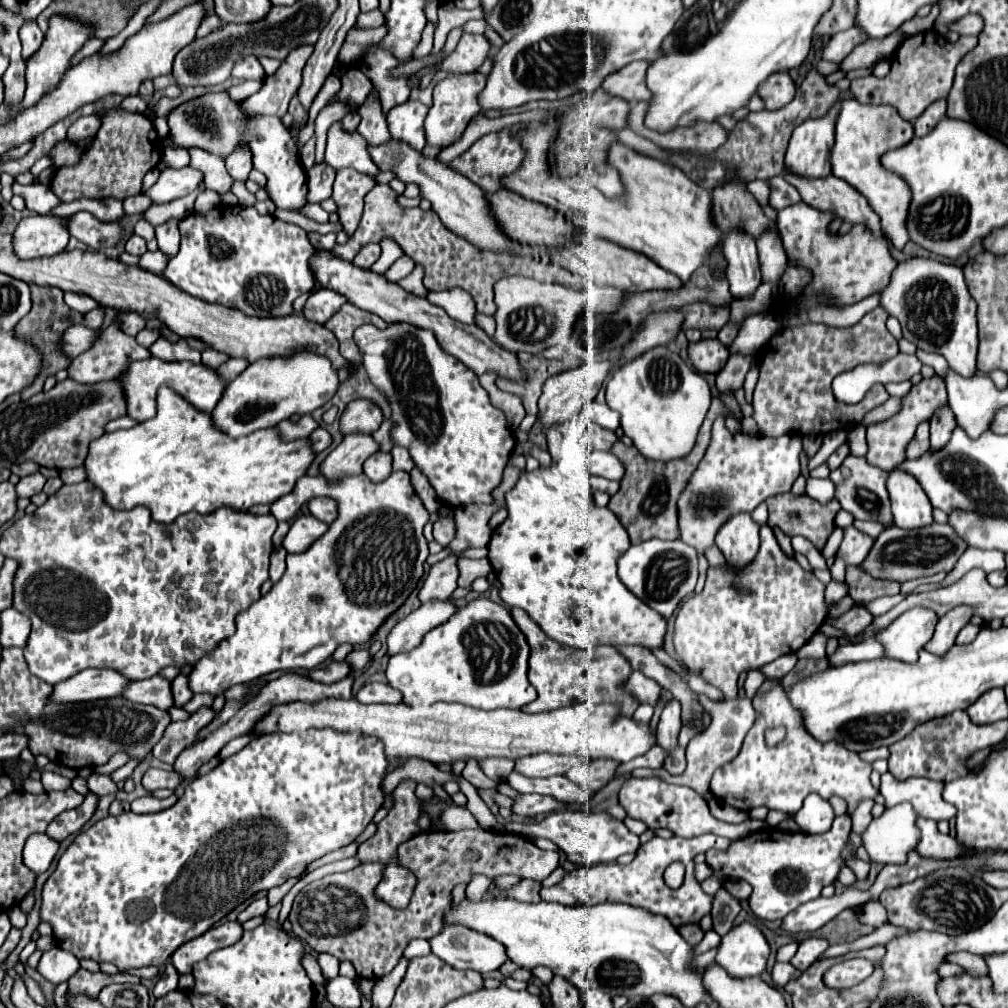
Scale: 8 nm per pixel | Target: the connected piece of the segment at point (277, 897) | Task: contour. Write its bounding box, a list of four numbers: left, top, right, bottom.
[267,880,293,906]

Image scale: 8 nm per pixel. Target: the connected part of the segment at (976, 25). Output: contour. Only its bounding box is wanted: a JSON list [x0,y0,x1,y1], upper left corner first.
[951,14,983,36]

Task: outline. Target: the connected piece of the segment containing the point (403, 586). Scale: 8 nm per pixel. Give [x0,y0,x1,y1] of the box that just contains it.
[189,472,429,696]

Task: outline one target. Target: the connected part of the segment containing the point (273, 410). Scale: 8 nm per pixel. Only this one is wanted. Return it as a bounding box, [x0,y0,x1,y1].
[211,352,337,438]

